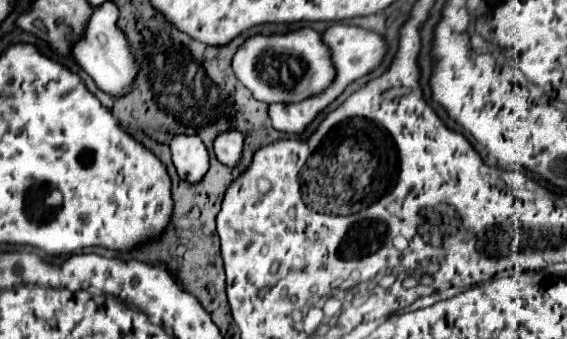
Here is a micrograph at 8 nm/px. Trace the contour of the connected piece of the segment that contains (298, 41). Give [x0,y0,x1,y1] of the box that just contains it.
[232,28,336,104]

